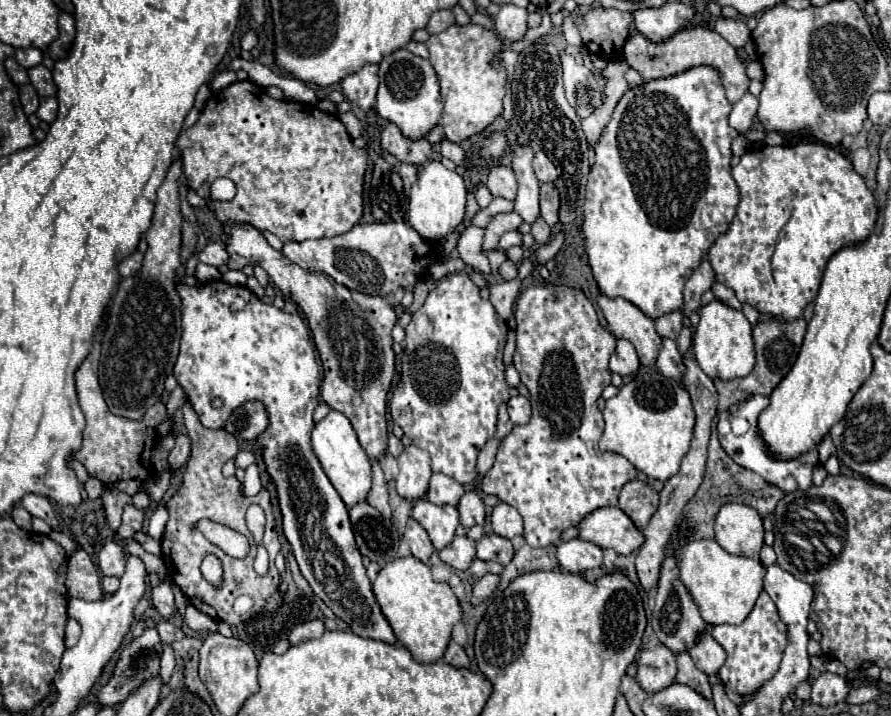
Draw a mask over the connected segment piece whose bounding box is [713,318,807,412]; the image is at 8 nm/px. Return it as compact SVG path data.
M803 318L793 320L793 322L781 322L781 320L763 320L753 328L753 344L755 344L755 368L751 374L745 378L733 378L733 380L721 380L715 378L715 388L719 392L719 412L725 412L729 406L739 404L739 400L745 400L747 396L753 394L763 394L769 396L779 382L789 374L793 368L797 354L801 350L803 338L805 338L807 322Z

